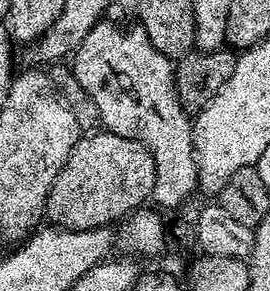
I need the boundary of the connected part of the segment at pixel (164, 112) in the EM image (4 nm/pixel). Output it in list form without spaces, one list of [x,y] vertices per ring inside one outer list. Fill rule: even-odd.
[[[106,21],[99,22],[85,37],[85,41],[81,41],[81,45],[75,48],[74,59],[75,76],[81,89],[85,89],[89,97],[93,97],[100,124],[113,134],[129,137],[149,149],[155,162],[155,187],[151,190],[151,199],[159,202],[160,208],[181,206],[199,187],[199,162],[195,159],[195,146],[191,136],[193,119],[177,97],[172,60],[167,59],[165,53],[153,49],[143,27]]]

